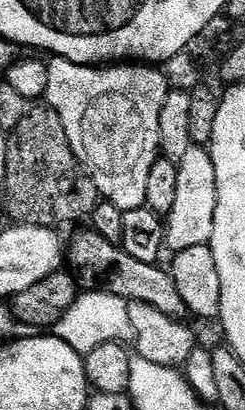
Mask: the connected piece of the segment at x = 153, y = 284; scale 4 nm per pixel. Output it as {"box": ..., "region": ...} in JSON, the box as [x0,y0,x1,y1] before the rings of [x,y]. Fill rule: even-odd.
{"box":[65,229,189,320],"region":[[[86,229],[75,239],[75,244],[70,244],[69,250],[66,252],[65,259],[69,264],[70,270],[76,280],[84,288],[95,289],[102,285],[106,290],[112,291],[117,297],[126,299],[128,303],[148,303],[153,305],[153,309],[161,309],[161,313],[165,313],[174,319],[186,320],[189,312],[185,301],[181,301],[181,293],[177,290],[177,281],[173,281],[170,270],[166,266],[159,263],[146,263],[145,261],[137,261],[137,257],[129,257],[129,253],[125,253],[122,246],[117,243],[105,241],[105,237],[101,237],[93,229]]]}

